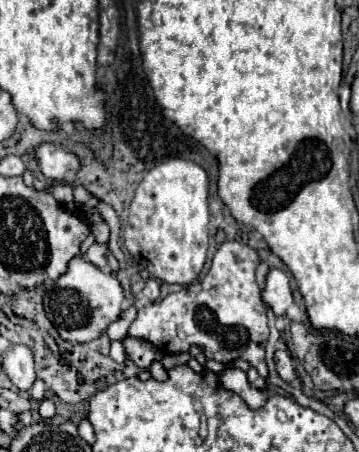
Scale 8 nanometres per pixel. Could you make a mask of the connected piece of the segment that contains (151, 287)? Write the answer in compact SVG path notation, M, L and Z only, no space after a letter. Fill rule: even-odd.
M149 278L149 280L145 282L143 294L145 294L145 298L147 298L149 302L155 302L155 300L159 298L159 280L155 280L155 278Z

